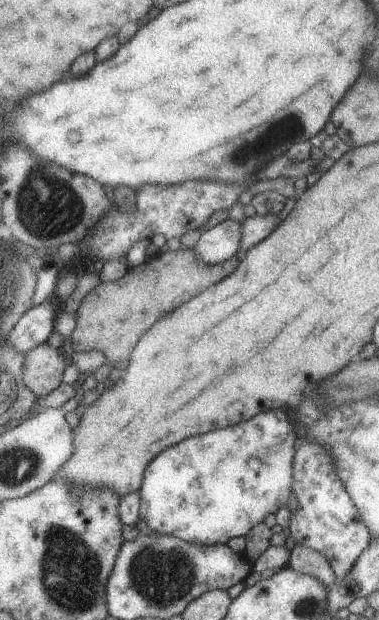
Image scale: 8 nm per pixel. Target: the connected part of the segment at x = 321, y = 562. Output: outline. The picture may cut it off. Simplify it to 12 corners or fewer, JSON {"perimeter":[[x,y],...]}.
{"perimeter":[[296,544],[288,566],[331,586],[336,576],[321,552]]}

